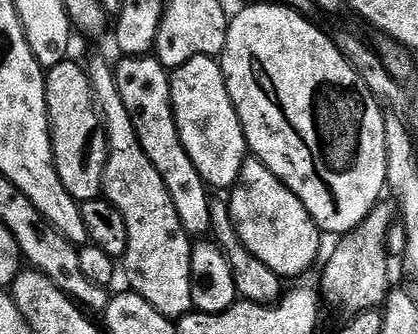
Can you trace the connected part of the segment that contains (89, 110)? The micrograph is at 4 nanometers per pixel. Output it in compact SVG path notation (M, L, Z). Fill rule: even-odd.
M67 59L45 70L45 75L50 142L60 183L64 183L64 187L68 187L68 195L80 203L99 200L103 196L102 180L106 170L106 129L102 126L102 114L94 103L90 74L73 59Z

